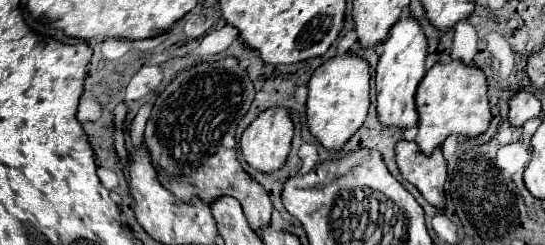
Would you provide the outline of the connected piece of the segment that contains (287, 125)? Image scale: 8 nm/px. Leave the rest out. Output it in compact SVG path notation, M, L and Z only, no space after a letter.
M268 109L244 131L240 151L246 163L262 173L278 171L290 153L294 125L286 109Z

